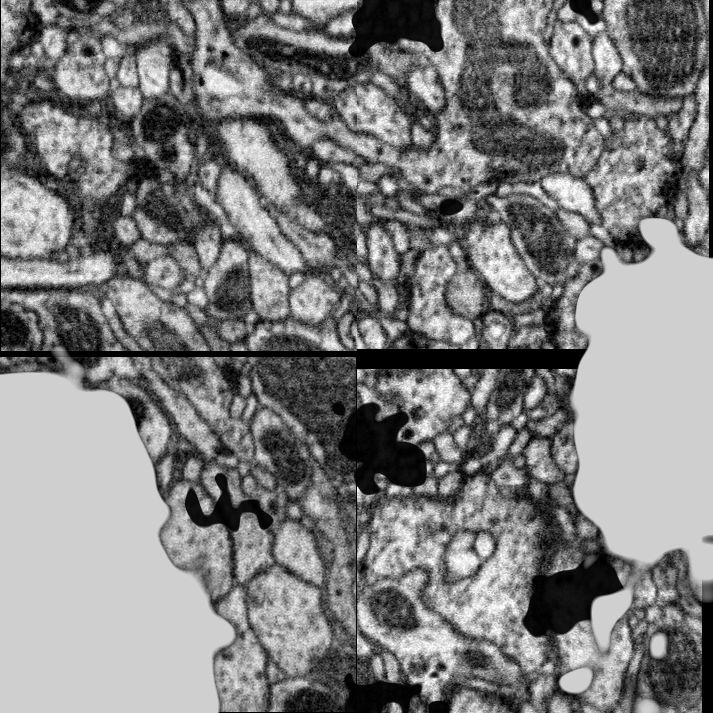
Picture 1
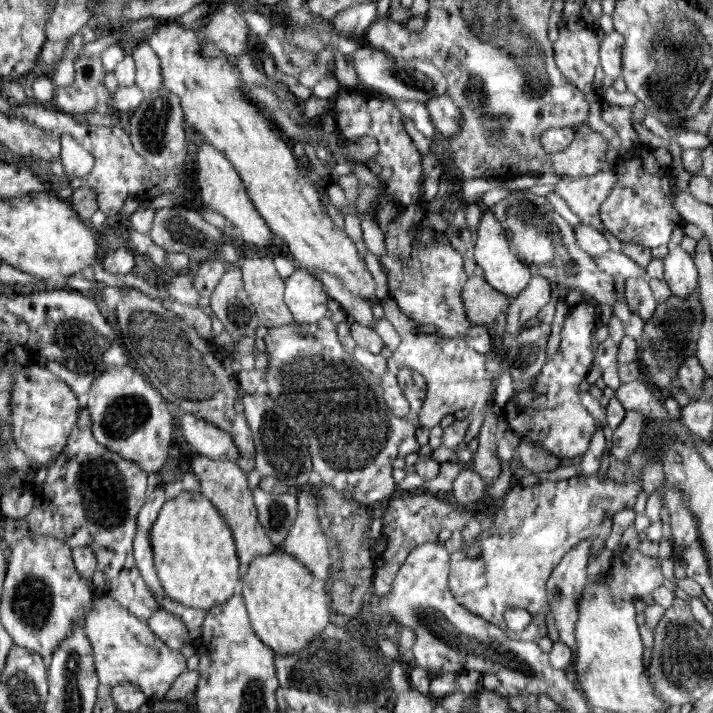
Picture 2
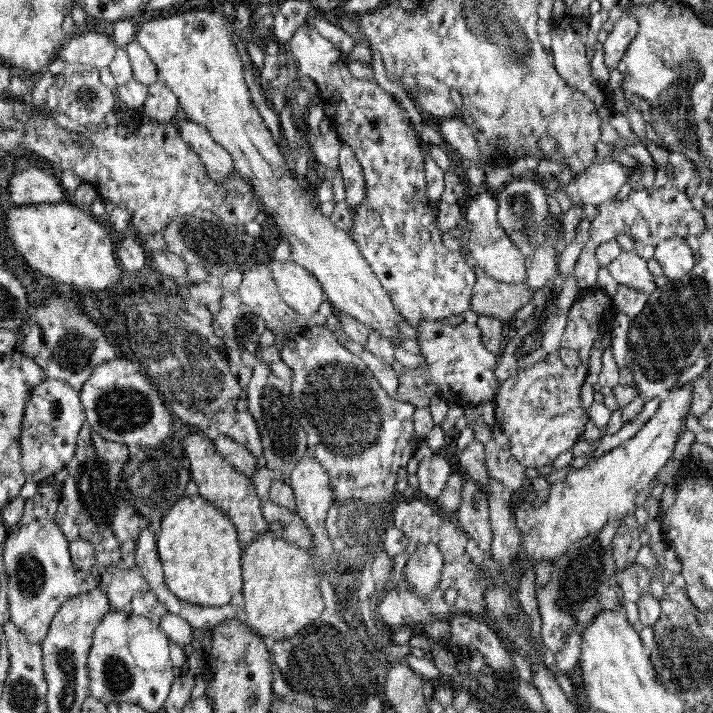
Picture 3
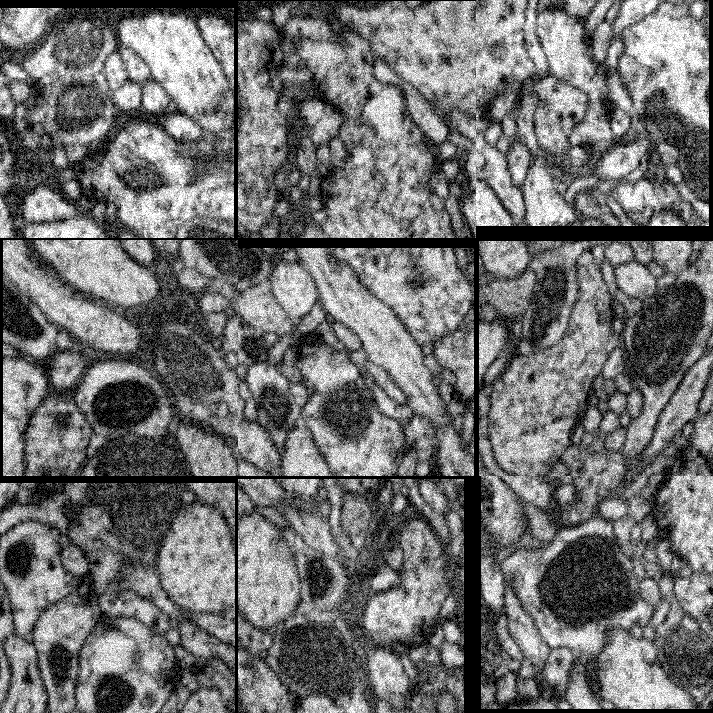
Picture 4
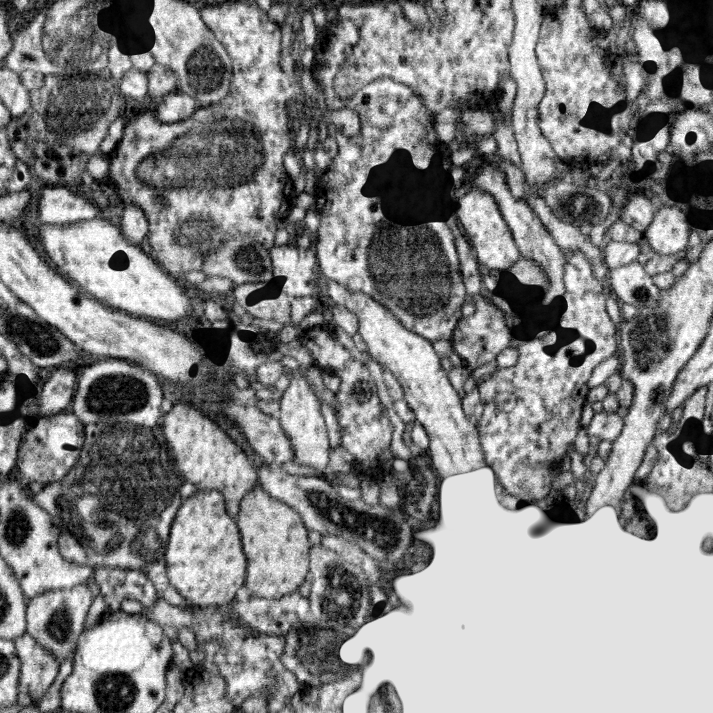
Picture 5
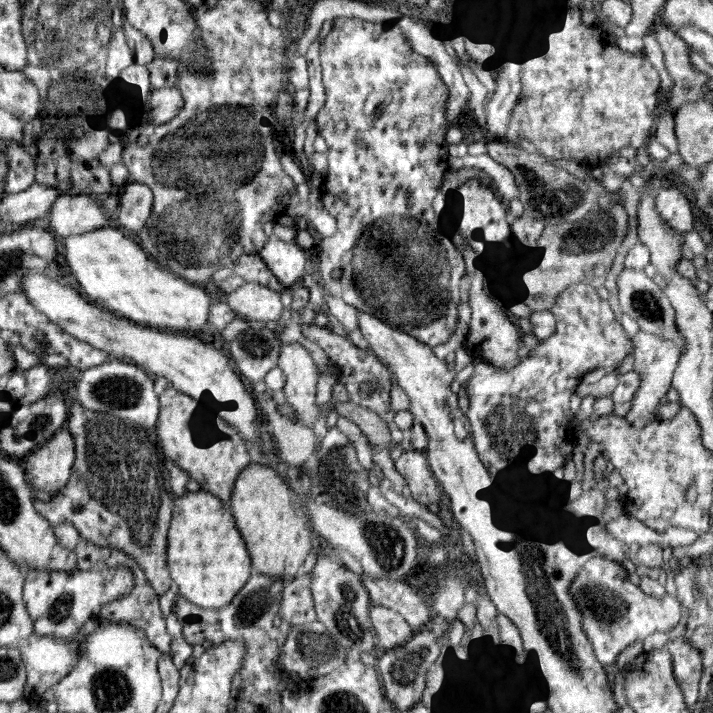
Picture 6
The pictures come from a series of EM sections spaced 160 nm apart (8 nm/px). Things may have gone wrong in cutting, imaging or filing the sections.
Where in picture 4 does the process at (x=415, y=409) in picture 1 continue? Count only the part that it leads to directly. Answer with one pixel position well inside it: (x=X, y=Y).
(x=468, y=354)

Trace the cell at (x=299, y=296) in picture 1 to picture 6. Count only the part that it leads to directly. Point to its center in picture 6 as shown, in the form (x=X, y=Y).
(x=287, y=261)

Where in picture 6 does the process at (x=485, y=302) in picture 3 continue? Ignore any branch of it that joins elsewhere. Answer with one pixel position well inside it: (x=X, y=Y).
(x=584, y=251)

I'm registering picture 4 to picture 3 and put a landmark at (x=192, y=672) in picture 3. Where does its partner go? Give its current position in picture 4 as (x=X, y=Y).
(x=189, y=680)

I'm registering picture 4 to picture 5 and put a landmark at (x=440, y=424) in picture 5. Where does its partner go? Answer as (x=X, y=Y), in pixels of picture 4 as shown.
(x=438, y=434)

